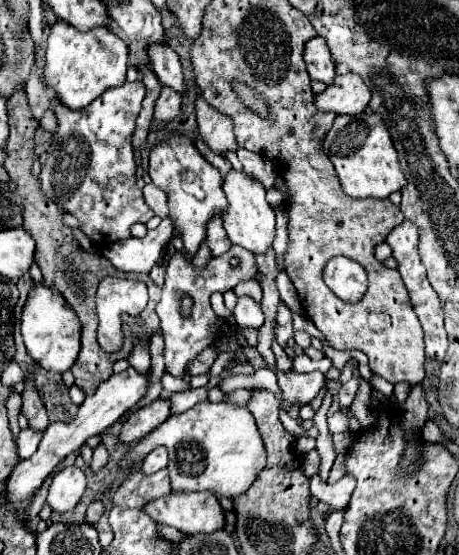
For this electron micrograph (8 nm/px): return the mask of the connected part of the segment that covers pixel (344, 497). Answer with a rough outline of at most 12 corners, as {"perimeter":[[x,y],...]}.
{"perimeter":[[316,474],[310,480],[312,496],[332,510],[346,508],[356,480],[346,474],[326,484]]}

